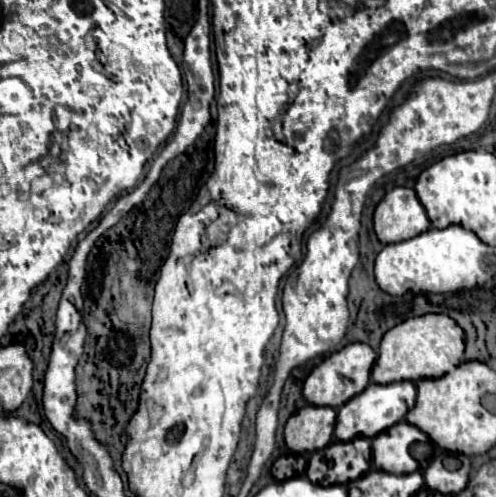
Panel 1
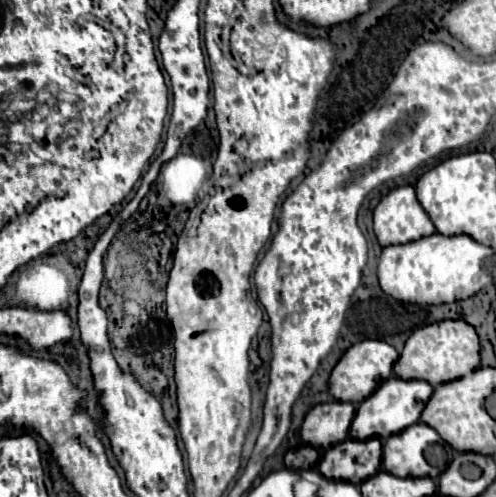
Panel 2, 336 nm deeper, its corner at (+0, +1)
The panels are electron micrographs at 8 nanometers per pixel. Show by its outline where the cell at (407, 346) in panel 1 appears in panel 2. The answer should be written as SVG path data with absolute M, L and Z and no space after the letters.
M443 320L423 326L407 338L401 356L393 364L393 374L403 380L411 378L425 380L435 388L443 382L451 382L455 378L473 372L477 366L479 366L479 338L475 328L463 320Z

